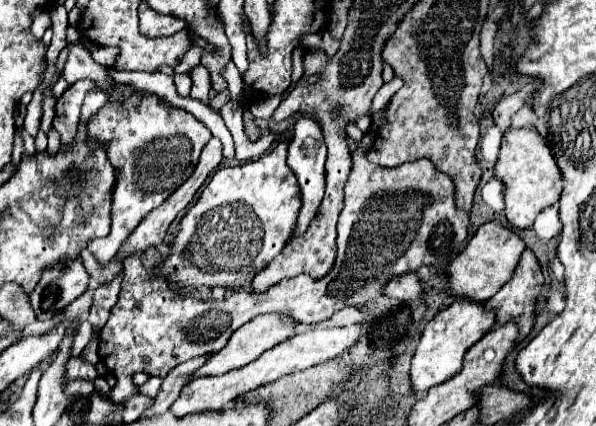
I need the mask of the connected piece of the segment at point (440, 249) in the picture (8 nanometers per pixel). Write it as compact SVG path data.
M359 149L353 153L353 169L345 183L345 207L341 211L337 225L339 231L337 261L331 273L323 281L315 281L313 277L299 275L295 279L281 281L279 285L275 285L275 289L269 289L267 293L235 291L223 301L215 301L215 299L201 301L177 293L161 277L151 277L145 271L139 255L125 257L123 259L125 277L121 283L121 295L117 305L111 309L111 317L99 335L99 357L105 363L105 367L117 377L117 385L111 391L111 397L113 401L121 403L123 399L138 393L138 387L131 383L133 373L143 371L147 375L165 377L175 365L183 361L217 353L219 349L223 349L223 345L227 345L235 329L255 319L257 315L277 313L277 315L287 315L299 323L313 325L331 319L331 315L343 307L363 305L363 301L375 301L381 295L383 285L391 275L409 273L421 265L449 263L457 253L463 251L467 243L467 229L469 229L469 215L467 211L455 207L455 189L451 177L439 173L429 161L403 163L393 169L379 167L375 163L369 163L365 159L365 151Z

